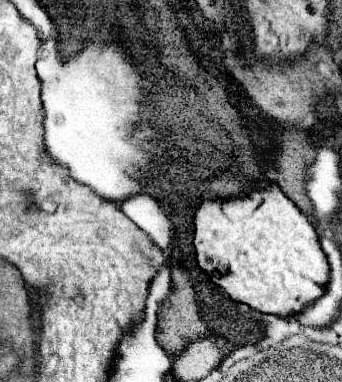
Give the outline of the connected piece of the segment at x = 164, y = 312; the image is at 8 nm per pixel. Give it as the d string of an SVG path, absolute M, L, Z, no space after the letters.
M168 259L168 265L170 265L170 275L172 275L172 289L170 289L168 297L160 303L156 339L160 341L160 347L164 347L164 351L170 357L174 357L178 351L182 351L182 347L186 343L198 339L200 335L206 335L208 327L206 327L204 319L200 317L200 307L196 303L196 293L194 293L190 279L188 279L188 273L174 259Z

